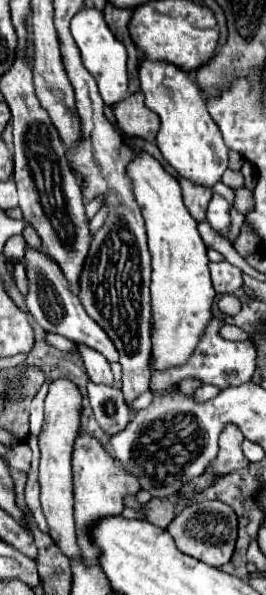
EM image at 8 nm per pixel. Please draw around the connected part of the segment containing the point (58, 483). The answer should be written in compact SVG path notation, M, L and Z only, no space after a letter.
M59 378L49 386L49 394L45 398L45 422L39 434L41 462L39 462L39 484L41 484L41 506L47 518L49 534L53 542L65 552L65 556L75 558L77 536L73 524L73 490L71 490L71 454L75 436L79 430L79 414L81 414L81 392L67 378Z

